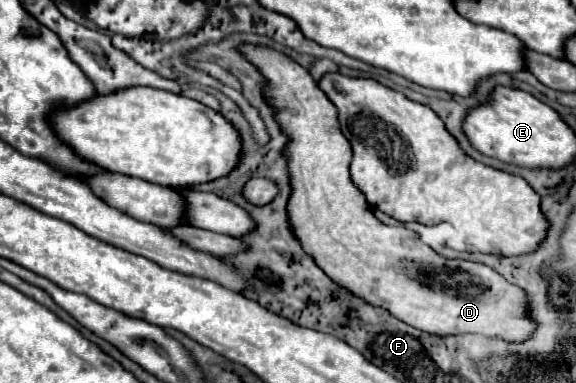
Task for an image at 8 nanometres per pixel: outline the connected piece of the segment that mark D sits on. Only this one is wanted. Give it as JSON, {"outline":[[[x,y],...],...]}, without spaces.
{"outline":[[[245,45],[241,47],[241,51],[265,75],[267,99],[273,103],[273,107],[277,107],[277,119],[291,139],[287,145],[289,175],[293,185],[293,193],[289,199],[289,223],[293,227],[295,237],[301,241],[303,249],[331,279],[335,279],[341,287],[349,289],[351,293],[363,297],[367,303],[385,307],[397,319],[425,333],[475,333],[487,339],[503,339],[505,343],[523,343],[531,339],[531,335],[537,331],[537,321],[531,317],[529,297],[521,287],[509,283],[503,275],[499,275],[495,269],[487,265],[463,259],[447,261],[439,257],[431,247],[427,247],[413,231],[405,227],[387,227],[373,215],[369,203],[365,201],[365,195],[351,181],[349,165],[353,151],[351,143],[339,129],[337,109],[327,99],[327,95],[323,95],[323,91],[313,81],[307,69],[303,69],[293,59],[273,49]]]}

